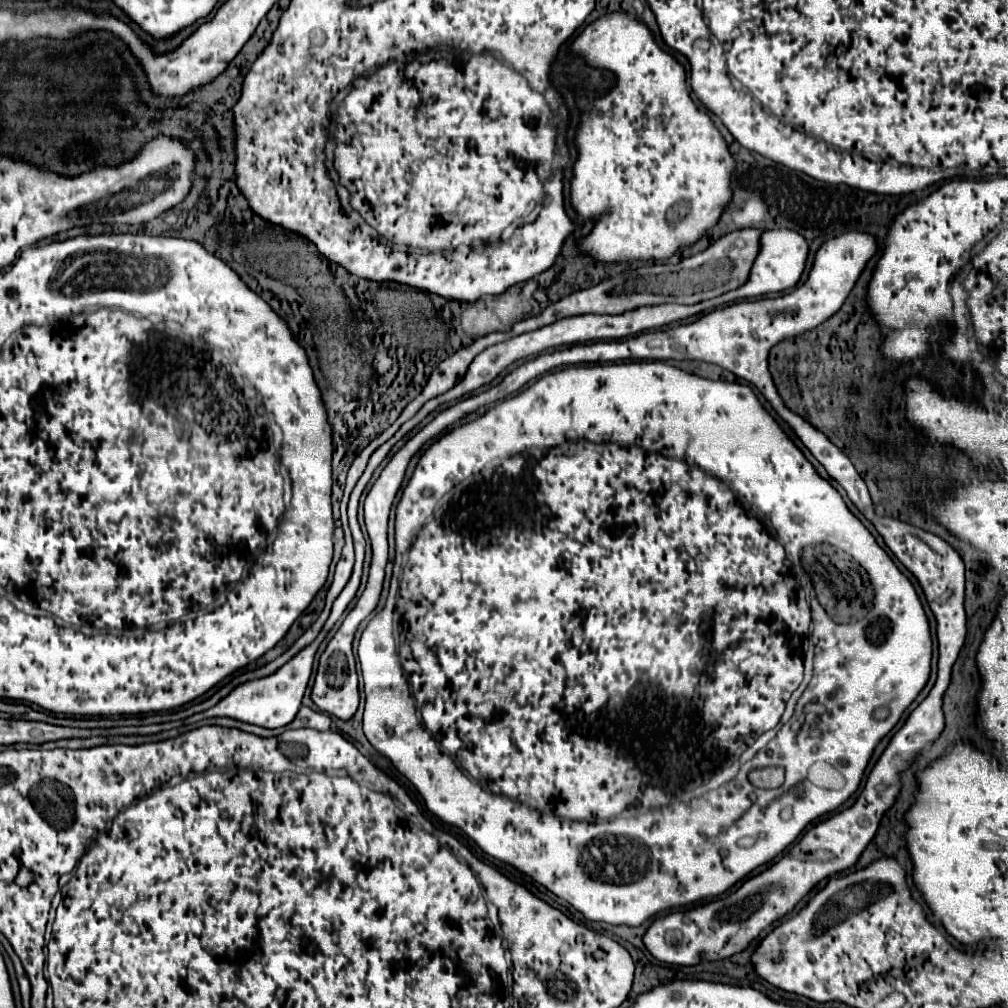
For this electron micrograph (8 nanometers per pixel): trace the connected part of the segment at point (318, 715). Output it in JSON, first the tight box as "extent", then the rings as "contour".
{"extent":[292,708,332,730],"contour":[[[300,708],[298,718],[292,722],[292,728],[314,728],[314,730],[330,730],[332,718],[324,712],[316,712],[310,708]]]}

